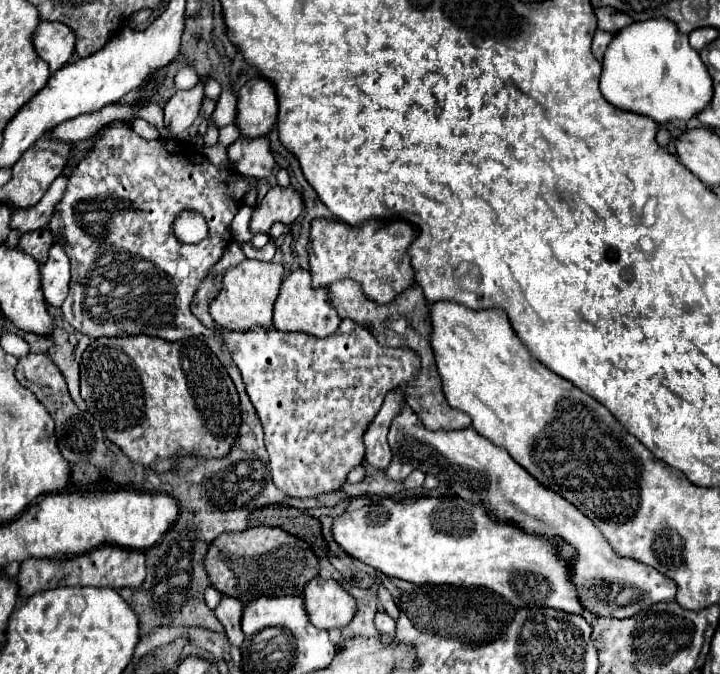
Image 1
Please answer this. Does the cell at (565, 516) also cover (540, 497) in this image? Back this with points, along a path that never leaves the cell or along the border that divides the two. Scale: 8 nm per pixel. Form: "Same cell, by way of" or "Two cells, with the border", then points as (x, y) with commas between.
Same cell, by way of (551, 511)

